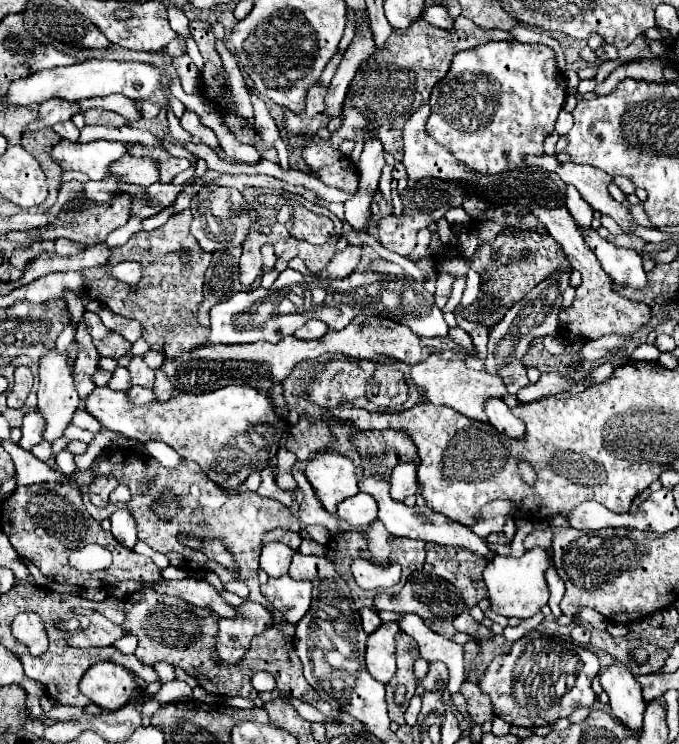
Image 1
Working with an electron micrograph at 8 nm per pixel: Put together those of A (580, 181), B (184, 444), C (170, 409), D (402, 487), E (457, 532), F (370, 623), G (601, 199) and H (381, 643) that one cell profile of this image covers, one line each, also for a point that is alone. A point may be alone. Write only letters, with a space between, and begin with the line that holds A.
A G
B C
D
E
F
H

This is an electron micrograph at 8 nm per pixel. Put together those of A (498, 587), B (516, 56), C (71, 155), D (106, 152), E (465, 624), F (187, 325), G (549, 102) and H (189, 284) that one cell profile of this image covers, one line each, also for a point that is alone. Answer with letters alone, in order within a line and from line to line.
A
B G
C D
E
F H

